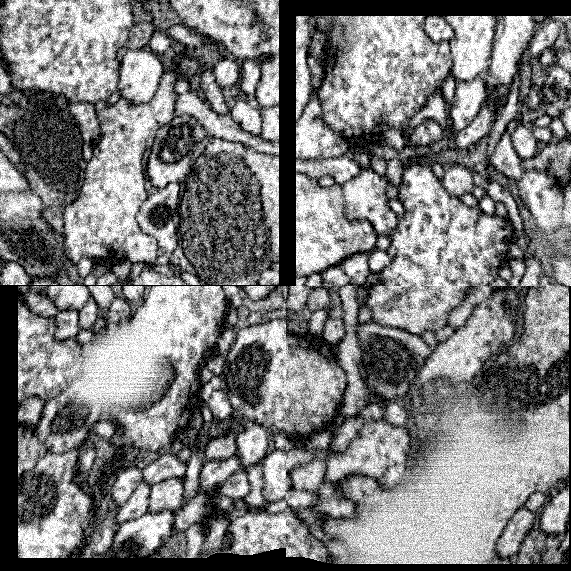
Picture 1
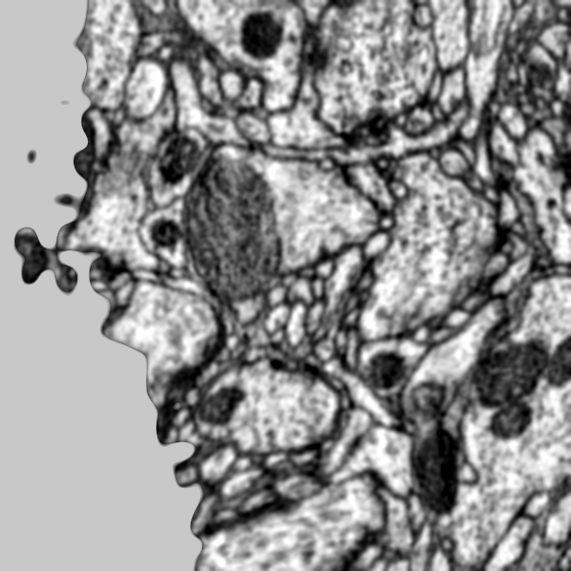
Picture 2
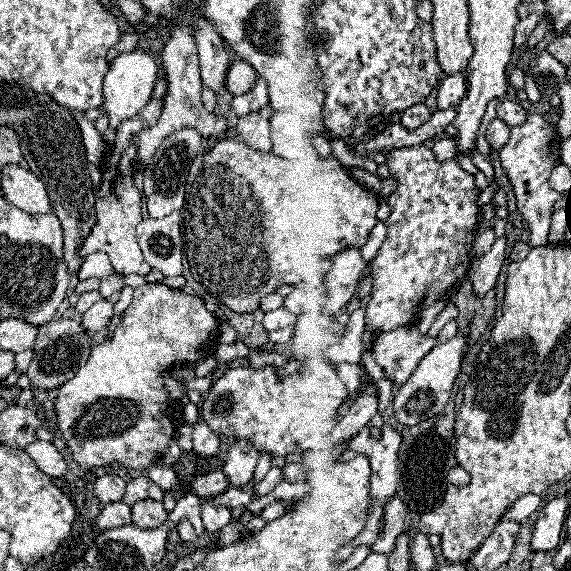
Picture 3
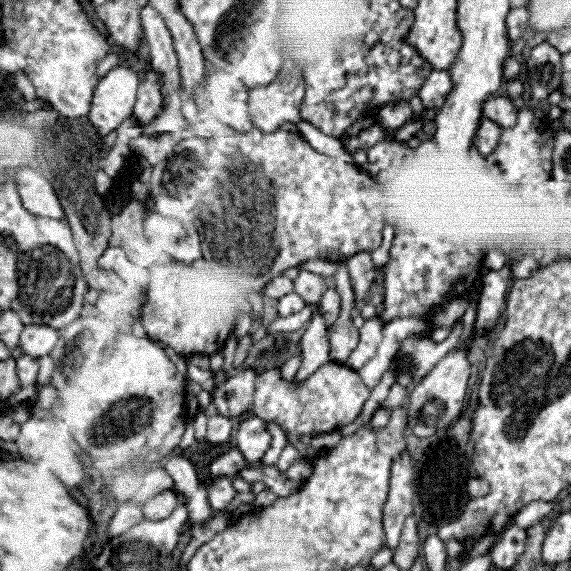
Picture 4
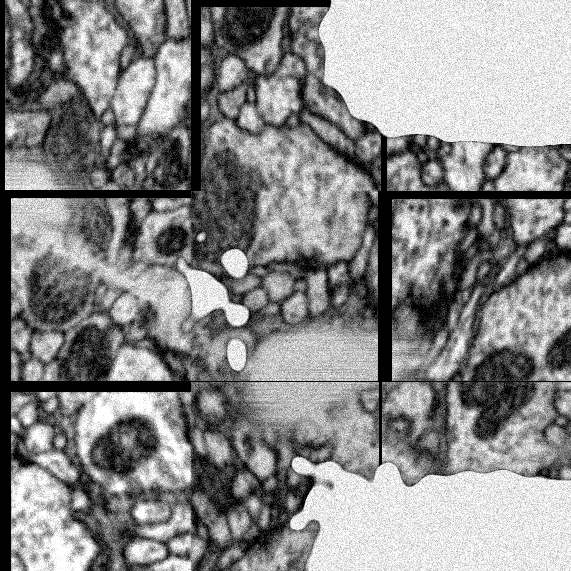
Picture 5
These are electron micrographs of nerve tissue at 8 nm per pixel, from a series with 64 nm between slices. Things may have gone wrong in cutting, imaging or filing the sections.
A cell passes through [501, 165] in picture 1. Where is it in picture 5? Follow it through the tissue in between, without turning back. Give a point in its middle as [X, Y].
[496, 162]

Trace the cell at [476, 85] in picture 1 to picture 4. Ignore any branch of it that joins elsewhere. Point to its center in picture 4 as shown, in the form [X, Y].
[437, 88]

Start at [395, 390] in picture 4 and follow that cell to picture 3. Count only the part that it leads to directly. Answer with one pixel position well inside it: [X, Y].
[366, 407]

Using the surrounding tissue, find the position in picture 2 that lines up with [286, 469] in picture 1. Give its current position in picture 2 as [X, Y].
[275, 482]

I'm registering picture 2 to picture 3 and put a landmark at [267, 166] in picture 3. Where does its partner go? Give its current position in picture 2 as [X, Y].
[267, 155]

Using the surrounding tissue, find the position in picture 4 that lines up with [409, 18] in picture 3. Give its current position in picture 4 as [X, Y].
[394, 5]

